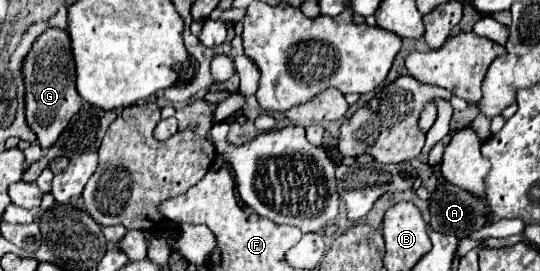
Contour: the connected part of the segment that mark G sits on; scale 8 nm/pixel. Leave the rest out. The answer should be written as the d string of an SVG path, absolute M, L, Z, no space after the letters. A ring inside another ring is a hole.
M47 27L25 55L21 73L25 83L25 121L37 135L41 149L47 149L57 141L61 131L69 125L71 117L81 109L83 101L75 87L75 59L69 33L65 29Z

